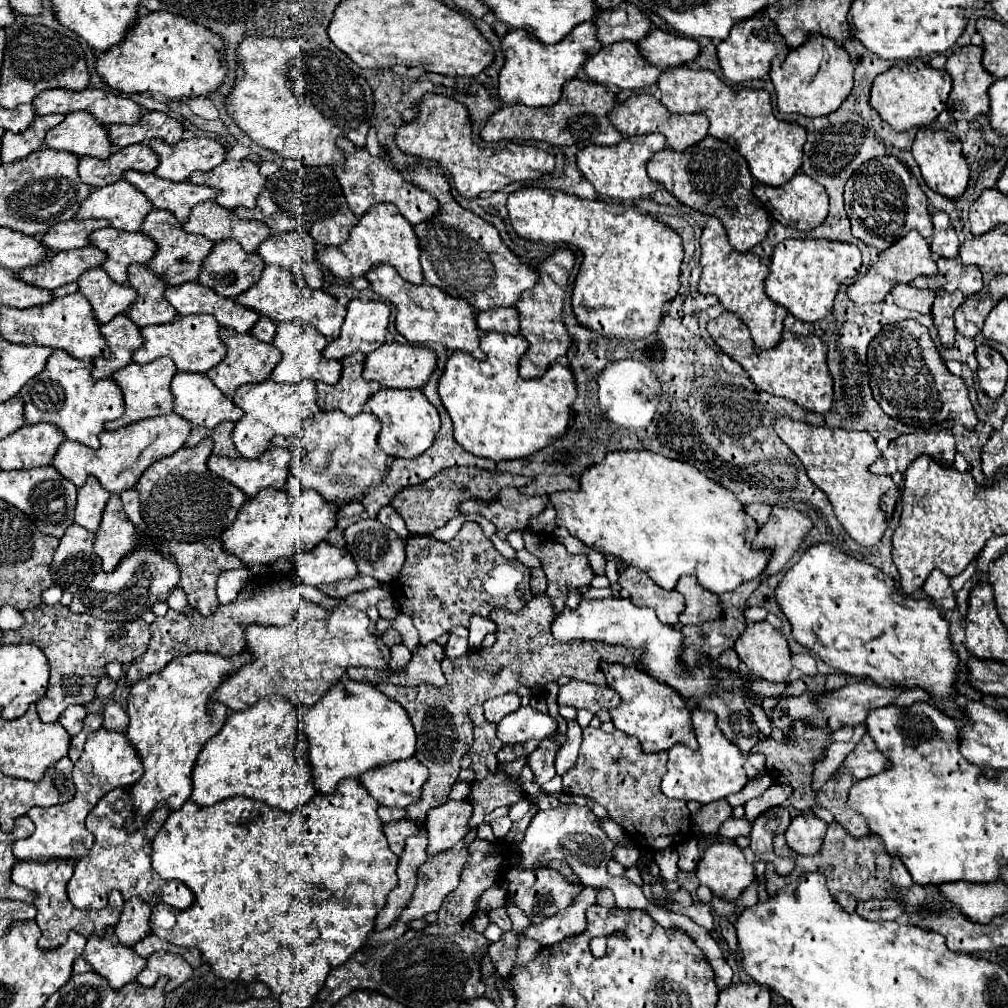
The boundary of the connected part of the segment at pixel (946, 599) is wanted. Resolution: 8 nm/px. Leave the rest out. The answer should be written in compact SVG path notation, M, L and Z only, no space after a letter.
M932 570L932 574L924 582L924 592L944 610L956 608L956 594L950 586L950 578L946 574L942 574L940 570Z

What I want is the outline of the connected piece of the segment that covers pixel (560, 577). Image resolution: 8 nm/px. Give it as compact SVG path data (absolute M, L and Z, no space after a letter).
M526 528L526 530L522 532L522 538L524 538L524 544L526 544L524 548L526 548L530 554L534 554L534 556L540 558L542 570L544 570L544 574L546 574L546 578L548 578L548 590L546 590L546 594L552 598L554 612L560 614L560 612L564 610L564 602L566 602L566 596L568 596L568 586L574 586L574 588L590 586L590 582L592 582L592 578L594 578L594 572L590 570L588 558L586 558L586 554L570 554L570 552L562 546L562 542L554 540L552 536L548 536L548 540L546 540L546 538L542 538L540 534L534 534L530 528Z

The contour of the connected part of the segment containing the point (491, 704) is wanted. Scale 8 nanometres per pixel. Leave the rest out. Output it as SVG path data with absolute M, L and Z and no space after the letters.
M506 694L498 698L490 698L484 702L484 716L490 722L500 722L506 714L520 708L520 696L518 694Z

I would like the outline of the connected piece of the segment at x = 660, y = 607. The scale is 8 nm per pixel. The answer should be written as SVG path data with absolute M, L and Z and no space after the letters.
M634 566L620 572L618 584L630 592L634 606L652 608L664 624L678 624L678 616L686 608L684 596L678 590L662 590L648 574Z

